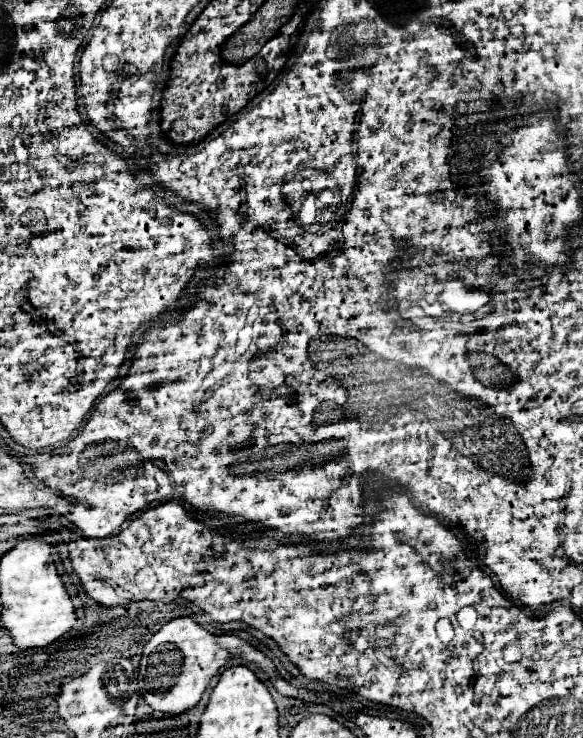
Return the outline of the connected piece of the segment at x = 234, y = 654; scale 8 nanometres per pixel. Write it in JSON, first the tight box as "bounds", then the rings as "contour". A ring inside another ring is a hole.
{"bounds":[138,618,288,716],"contour":[[[176,618],[166,622],[144,646],[138,668],[138,684],[144,688],[140,694],[154,712],[162,712],[164,716],[178,716],[200,702],[210,680],[232,658],[244,658],[248,662],[264,666],[264,670],[268,670],[270,674],[274,688],[282,696],[288,696],[288,682],[278,676],[272,660],[268,660],[260,650],[256,650],[236,634],[214,636],[198,626],[192,618]]]}

